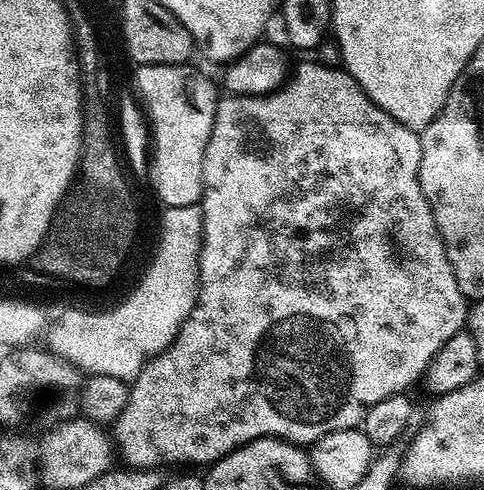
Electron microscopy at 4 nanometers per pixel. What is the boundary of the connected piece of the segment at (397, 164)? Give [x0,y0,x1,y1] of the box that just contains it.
[110,62,466,470]

